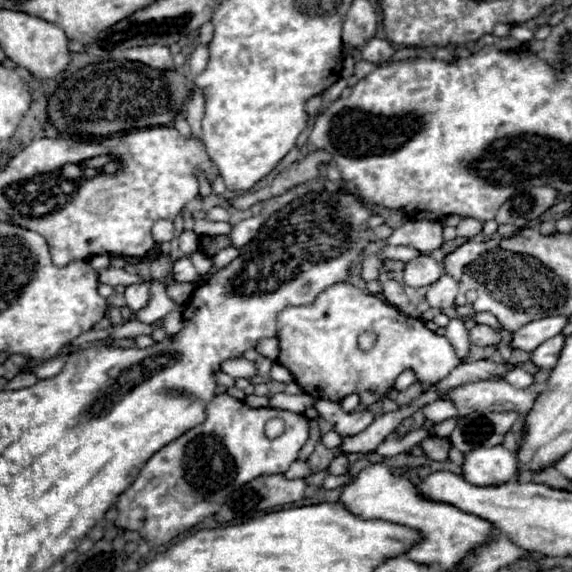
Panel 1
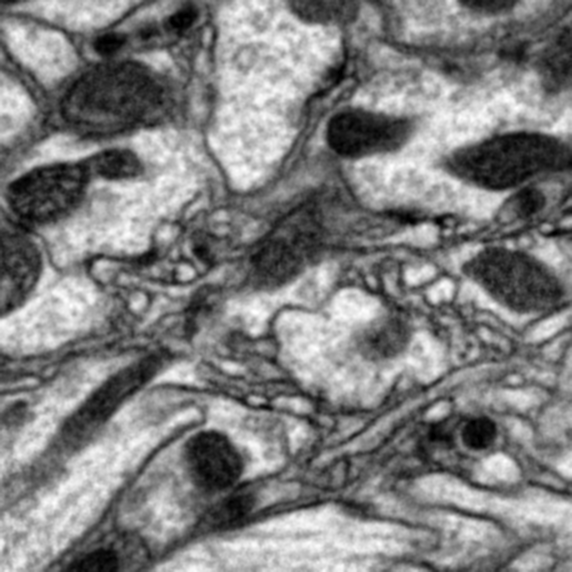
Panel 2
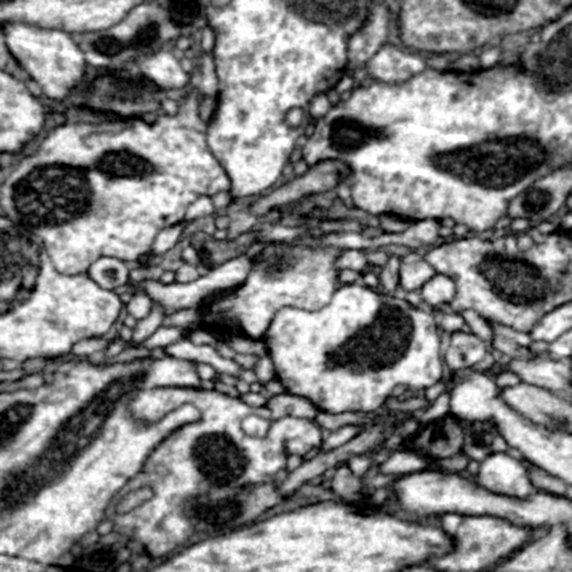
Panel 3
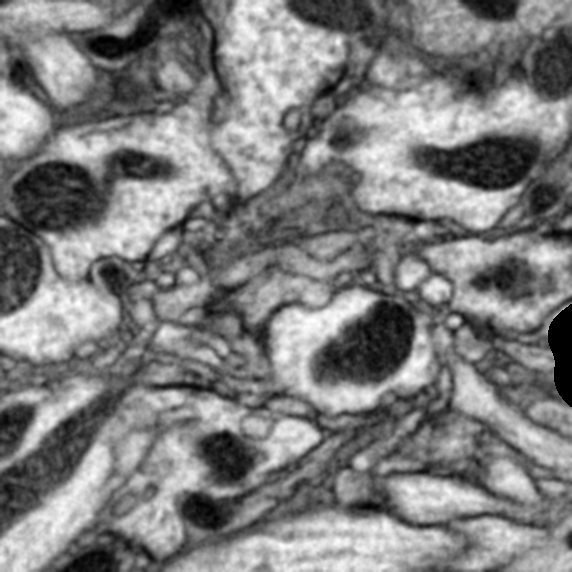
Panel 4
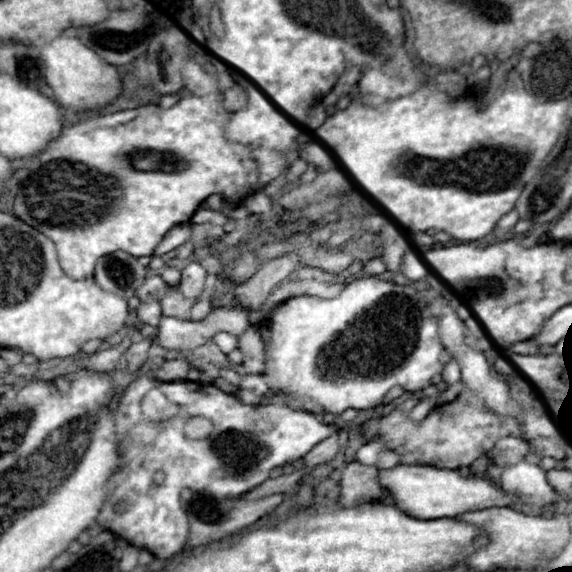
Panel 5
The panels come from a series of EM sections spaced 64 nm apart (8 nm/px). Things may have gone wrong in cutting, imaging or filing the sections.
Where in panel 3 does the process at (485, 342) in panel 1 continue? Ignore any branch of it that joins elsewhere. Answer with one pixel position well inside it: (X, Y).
(513, 349)

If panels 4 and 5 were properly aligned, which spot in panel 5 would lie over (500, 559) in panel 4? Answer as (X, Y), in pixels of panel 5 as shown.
(507, 552)

